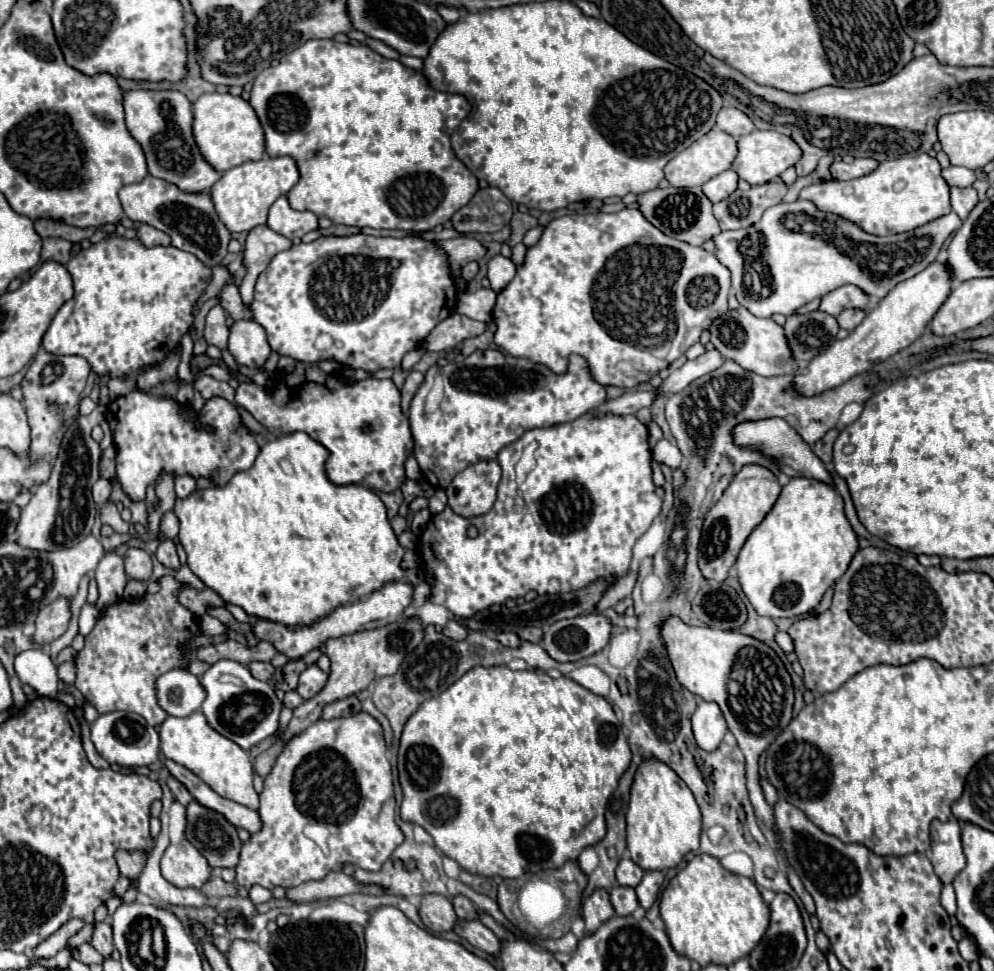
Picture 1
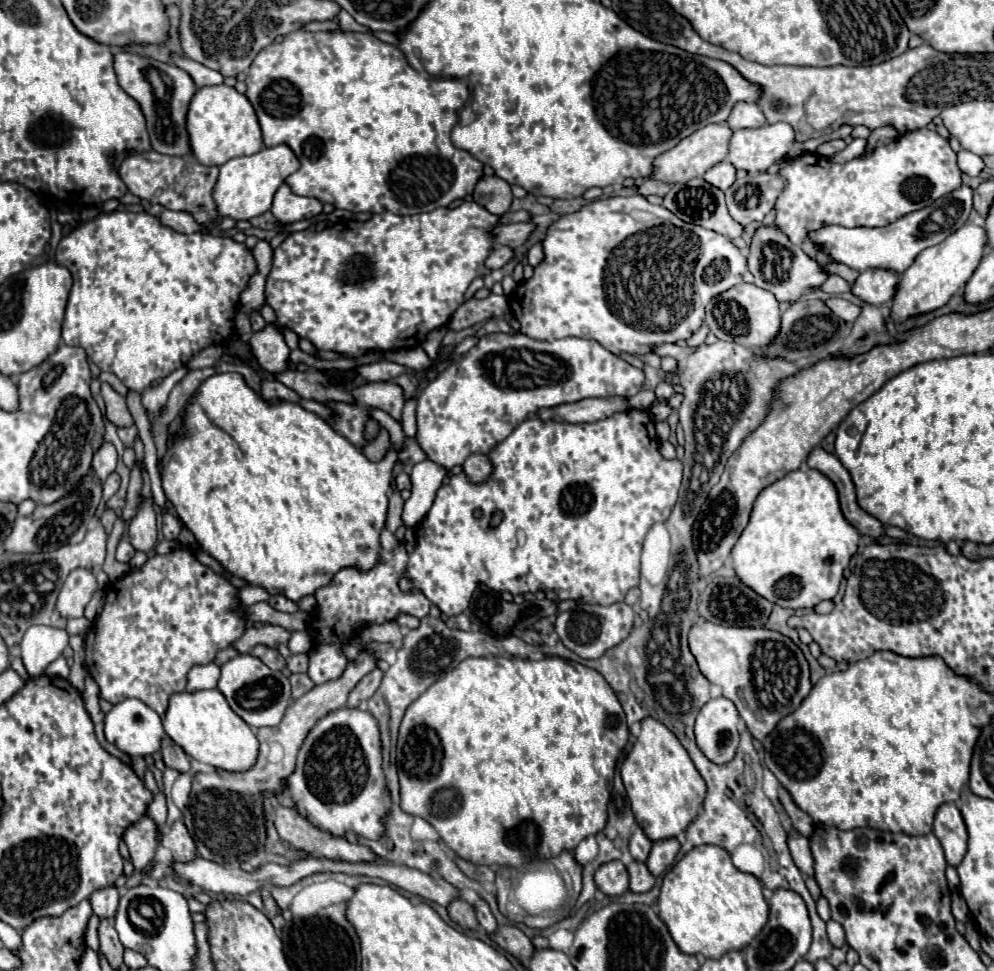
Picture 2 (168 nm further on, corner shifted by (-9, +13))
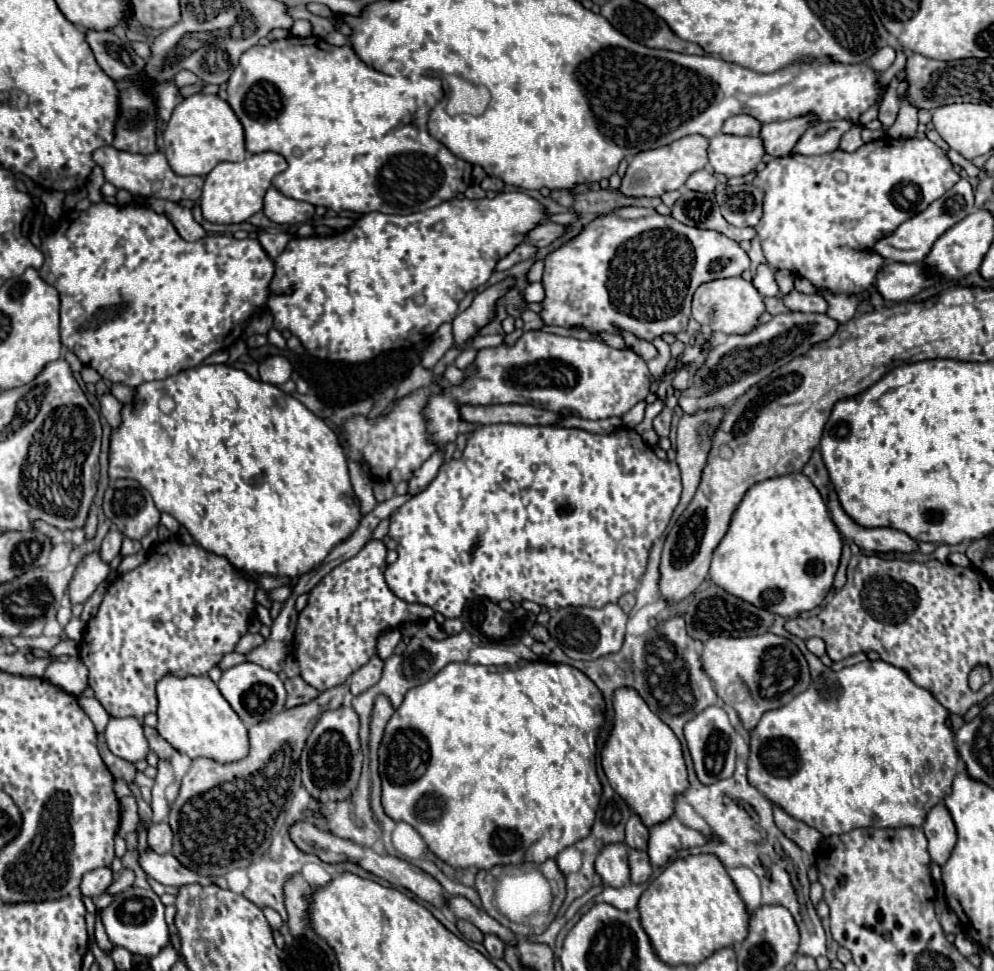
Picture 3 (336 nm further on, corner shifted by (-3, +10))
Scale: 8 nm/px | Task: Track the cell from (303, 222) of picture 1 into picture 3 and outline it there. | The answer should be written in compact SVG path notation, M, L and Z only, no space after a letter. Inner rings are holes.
M275 187L267 189L263 211L273 223L279 223L279 225L305 223L315 215L315 207L311 203L285 197Z

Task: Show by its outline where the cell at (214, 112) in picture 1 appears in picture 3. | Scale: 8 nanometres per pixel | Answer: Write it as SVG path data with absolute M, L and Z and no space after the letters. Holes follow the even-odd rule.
M189 95L175 109L161 133L163 153L177 175L205 177L217 163L245 159L245 133L227 101L217 95Z

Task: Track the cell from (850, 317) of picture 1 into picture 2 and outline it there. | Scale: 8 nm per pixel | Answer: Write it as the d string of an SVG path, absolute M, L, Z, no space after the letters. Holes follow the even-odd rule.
M829 298L829 300L827 300L827 306L829 306L839 318L843 318L845 322L855 322L857 316L861 314L861 306L855 306L853 302L843 300L843 298Z

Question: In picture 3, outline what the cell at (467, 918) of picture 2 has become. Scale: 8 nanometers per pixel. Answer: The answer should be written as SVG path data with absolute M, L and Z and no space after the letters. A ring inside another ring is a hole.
M457 921L457 929L463 933L463 937L465 939L469 939L469 941L475 941L475 943L483 943L483 933L473 925L473 923L469 923L469 921Z

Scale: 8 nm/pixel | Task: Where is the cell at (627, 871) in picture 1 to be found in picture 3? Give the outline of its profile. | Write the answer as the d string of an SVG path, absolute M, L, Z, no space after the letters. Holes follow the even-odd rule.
M633 813L627 821L627 831L625 831L625 843L631 849L639 849L645 851L647 849L647 841L649 841L649 829L643 825L641 817L637 813Z

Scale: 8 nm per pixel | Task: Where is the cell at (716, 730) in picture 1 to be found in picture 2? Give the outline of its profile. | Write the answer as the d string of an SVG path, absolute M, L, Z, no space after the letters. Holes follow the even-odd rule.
M729 698L709 700L695 722L695 736L701 752L715 764L725 764L735 756L739 744L739 712Z

